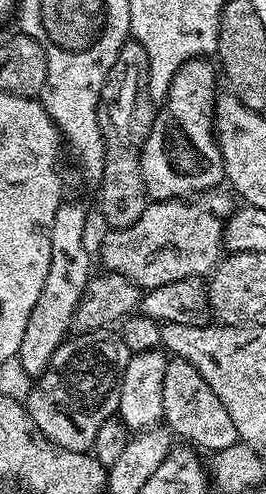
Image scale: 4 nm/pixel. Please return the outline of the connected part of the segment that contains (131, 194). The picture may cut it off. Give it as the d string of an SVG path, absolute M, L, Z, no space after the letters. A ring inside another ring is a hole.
M135 40L126 41L115 59L115 67L105 80L97 118L101 137L105 141L101 188L101 217L110 230L131 227L139 215L143 215L147 204L145 180L141 170L141 148L153 126L155 98L149 90L149 60L143 47Z

